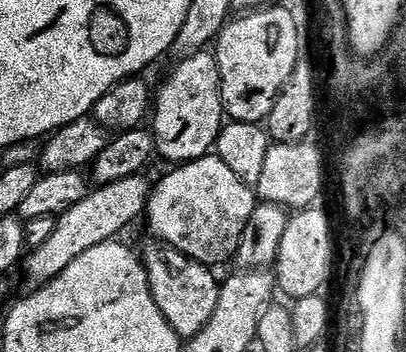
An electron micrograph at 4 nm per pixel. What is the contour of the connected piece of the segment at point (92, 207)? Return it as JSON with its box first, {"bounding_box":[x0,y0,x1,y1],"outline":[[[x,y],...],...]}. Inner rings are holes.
{"bounding_box":[21,176,153,288],"outline":[[[136,176],[117,180],[117,184],[105,184],[92,189],[78,204],[73,204],[69,212],[58,215],[49,240],[45,240],[41,248],[31,250],[22,263],[21,271],[27,277],[28,287],[38,288],[49,284],[54,278],[61,276],[61,272],[65,272],[65,268],[69,268],[69,264],[73,264],[77,256],[89,252],[89,248],[97,248],[97,244],[118,239],[119,233],[130,222],[135,222],[138,218],[140,221],[144,217],[153,189],[152,183],[147,183],[145,179],[146,177]]]}

